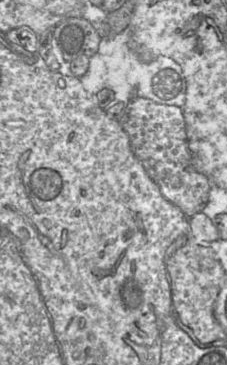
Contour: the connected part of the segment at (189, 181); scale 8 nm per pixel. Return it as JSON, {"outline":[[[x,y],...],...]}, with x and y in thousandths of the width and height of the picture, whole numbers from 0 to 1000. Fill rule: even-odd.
{"outline":[[[581,268],[555,282],[524,337],[564,367],[590,425],[692,507],[709,532],[824,595],[890,581],[921,545],[921,490],[863,452],[815,340],[806,296],[687,282],[652,268]]]}

